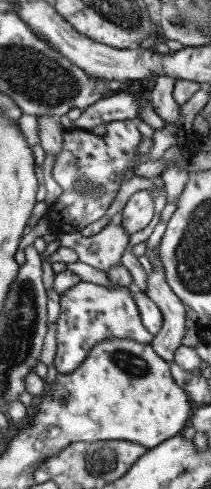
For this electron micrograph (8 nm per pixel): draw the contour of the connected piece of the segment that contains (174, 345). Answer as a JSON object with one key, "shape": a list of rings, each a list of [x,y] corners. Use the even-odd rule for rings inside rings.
{"shape":[[[160,245],[154,249],[154,257],[151,260],[155,269],[150,273],[148,281],[148,294],[157,302],[165,314],[163,331],[155,336],[153,345],[168,362],[176,362],[176,352],[184,347],[184,340],[187,339],[188,329],[186,318],[188,318],[189,306],[176,293],[168,280],[168,271]]]}

